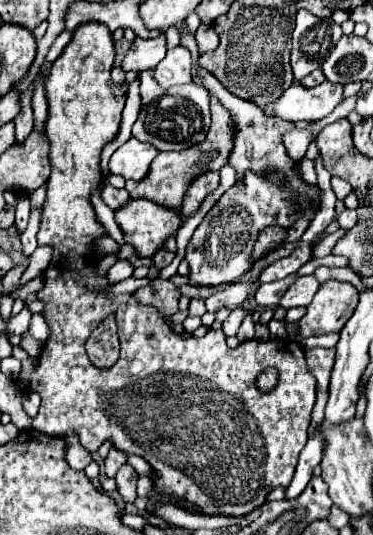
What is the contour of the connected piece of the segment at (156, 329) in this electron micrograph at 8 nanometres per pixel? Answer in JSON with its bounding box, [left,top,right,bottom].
[29,22,317,516]

